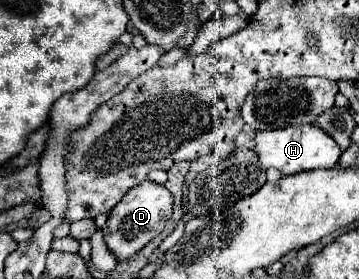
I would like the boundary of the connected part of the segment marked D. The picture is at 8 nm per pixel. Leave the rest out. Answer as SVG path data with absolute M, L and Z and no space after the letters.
M146 180L142 182L142 186L130 190L130 194L126 194L126 198L118 202L118 206L114 206L114 210L108 214L108 222L104 224L102 234L108 250L116 256L118 262L134 258L154 236L158 236L164 230L166 222L172 216L172 204L174 198L168 188L152 180Z

